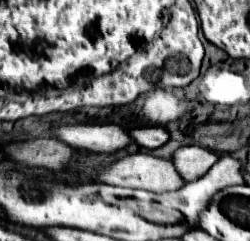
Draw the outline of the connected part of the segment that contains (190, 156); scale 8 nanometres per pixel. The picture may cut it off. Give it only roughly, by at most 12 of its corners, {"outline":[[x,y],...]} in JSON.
{"outline":[[182,146],[172,162],[186,182],[206,174],[216,152]]}

